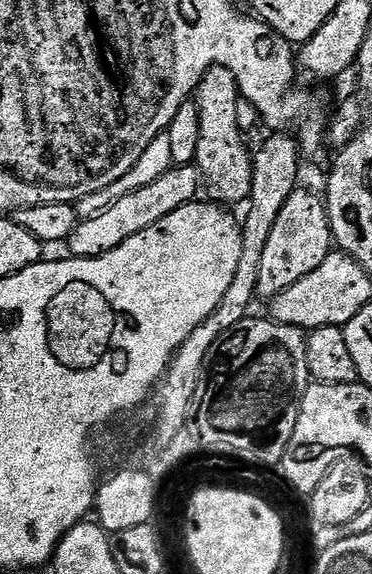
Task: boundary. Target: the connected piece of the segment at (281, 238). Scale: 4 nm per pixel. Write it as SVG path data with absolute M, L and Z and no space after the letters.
M305 186L295 188L284 202L276 223L272 226L272 234L264 249L260 262L260 278L256 278L257 299L269 302L284 294L288 286L296 286L300 278L312 274L324 258L328 258L334 244L334 235L330 233L330 219L326 213L326 202L321 195L309 192Z

